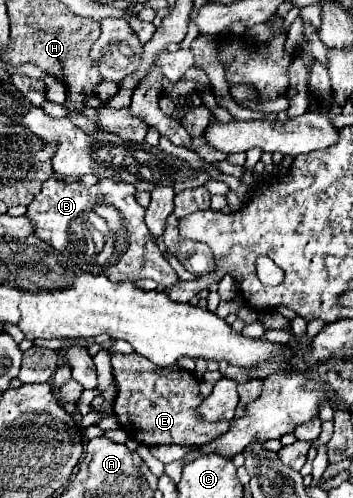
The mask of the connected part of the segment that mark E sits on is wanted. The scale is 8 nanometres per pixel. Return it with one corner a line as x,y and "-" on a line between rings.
134,352
130,356
114,354
112,368
118,386
118,396
114,400
114,414
120,422
120,428
140,444
202,446
202,442
214,440
228,431
230,420
211,423
205,422
198,415
198,406
202,402
198,380
192,378
190,372
178,368
176,364
160,368

